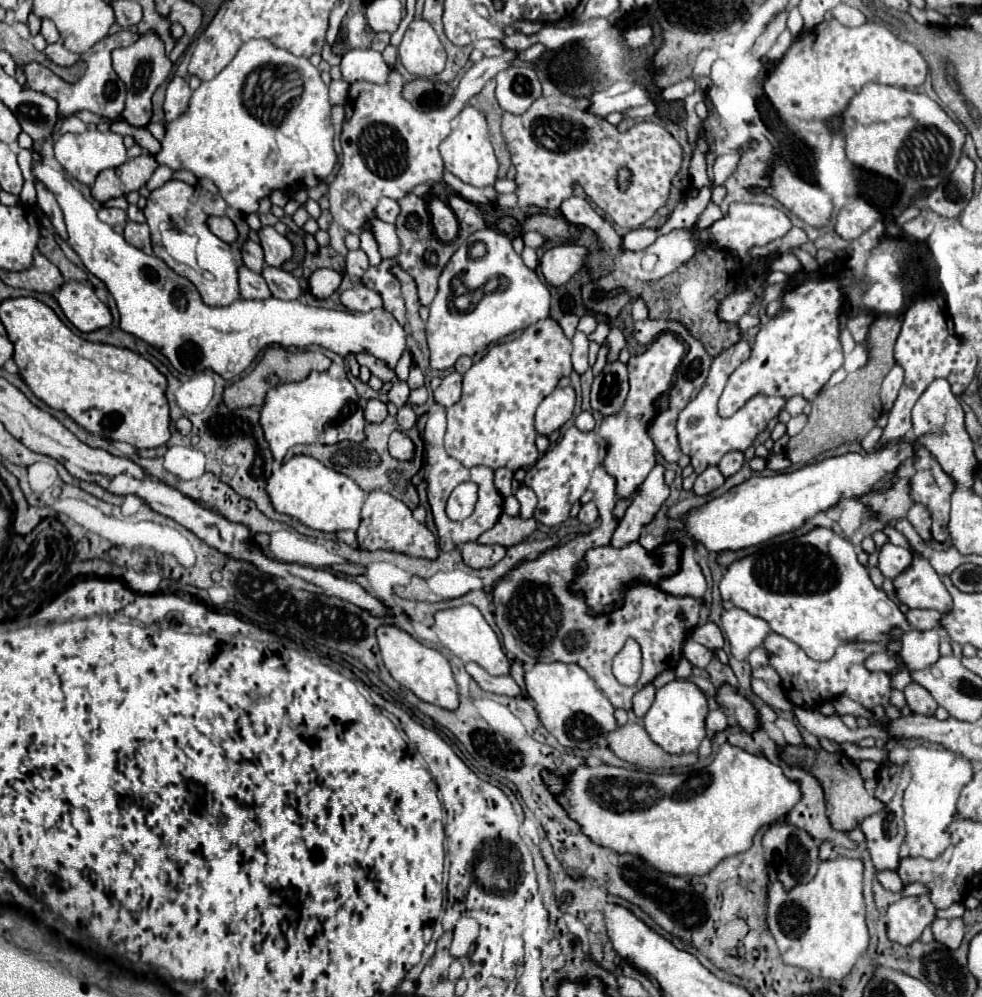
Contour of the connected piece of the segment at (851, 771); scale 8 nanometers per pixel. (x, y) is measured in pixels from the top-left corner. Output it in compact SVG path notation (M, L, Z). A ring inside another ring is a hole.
M796 746L794 756L790 756L790 762L810 768L810 772L814 772L814 776L818 776L818 780L822 780L822 788L826 792L826 810L828 810L830 824L834 830L850 832L850 830L858 828L858 824L866 816L872 816L884 808L884 804L864 788L864 780L862 780L858 768L852 766L850 760L840 752L832 754L832 752L814 750L808 746Z

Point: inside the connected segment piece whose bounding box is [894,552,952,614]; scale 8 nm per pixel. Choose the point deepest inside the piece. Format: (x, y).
(919, 586)

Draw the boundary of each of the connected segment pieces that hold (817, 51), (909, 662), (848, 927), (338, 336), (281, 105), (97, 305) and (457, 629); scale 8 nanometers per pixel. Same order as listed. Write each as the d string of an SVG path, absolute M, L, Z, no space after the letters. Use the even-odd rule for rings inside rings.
M830 20L830 22L820 22L818 26L812 28L812 32L802 32L794 40L794 44L784 54L784 58L770 68L764 80L764 92L770 98L772 106L782 114L790 114L800 120L828 120L836 114L842 114L848 102L852 100L852 96L858 94L858 90L868 82L918 88L924 84L926 74L928 74L928 64L922 58L922 54L912 44L894 36L888 28L874 22L864 22L858 28L848 28L838 20Z
M912 630L898 638L900 650L894 654L898 666L906 666L910 670L922 670L934 664L940 656L940 636L936 630Z
M828 858L820 862L818 874L808 884L798 884L792 890L784 890L782 882L774 880L768 884L768 916L766 924L774 936L782 960L788 966L798 966L820 978L842 980L854 966L856 958L868 946L868 926L866 926L866 904L862 896L862 874L864 864L858 858Z
M32 160L32 176L54 194L56 202L64 210L70 236L68 242L74 252L114 296L120 312L120 328L156 346L180 374L194 376L202 372L202 368L210 368L222 378L232 380L252 364L258 350L270 344L284 348L304 348L318 344L340 356L346 356L348 352L366 352L386 360L390 368L396 366L406 348L404 328L384 308L360 314L350 310L316 308L302 300L284 302L274 296L266 300L240 298L226 308L206 306L190 280L170 270L160 258L148 256L136 246L128 244L122 234L112 230L112 226L100 222L94 206L66 178L64 170L42 160ZM254 338L258 340L256 348L250 346Z
M266 38L246 42L216 78L202 82L192 92L186 112L164 128L166 134L160 142L160 152L154 156L156 162L172 170L190 170L196 178L210 178L228 206L242 214L258 212L260 200L268 198L272 190L292 192L324 182L336 164L328 86L308 58L294 56Z
M66 282L56 300L64 312L64 316L80 330L92 332L112 324L112 314L104 302L98 300L94 290L84 282Z
M464 604L458 608L438 612L434 628L436 628L436 634L442 642L442 646L446 646L462 662L482 664L482 668L486 668L492 676L504 676L510 672L510 662L502 650L502 644L500 644L496 632L490 628L490 624L484 620L482 612L476 606Z

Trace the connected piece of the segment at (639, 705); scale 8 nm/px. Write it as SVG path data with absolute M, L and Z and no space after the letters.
M646 684L640 692L634 694L634 714L636 716L644 716L648 712L648 708L654 702L654 694L656 694L656 686L654 684Z

